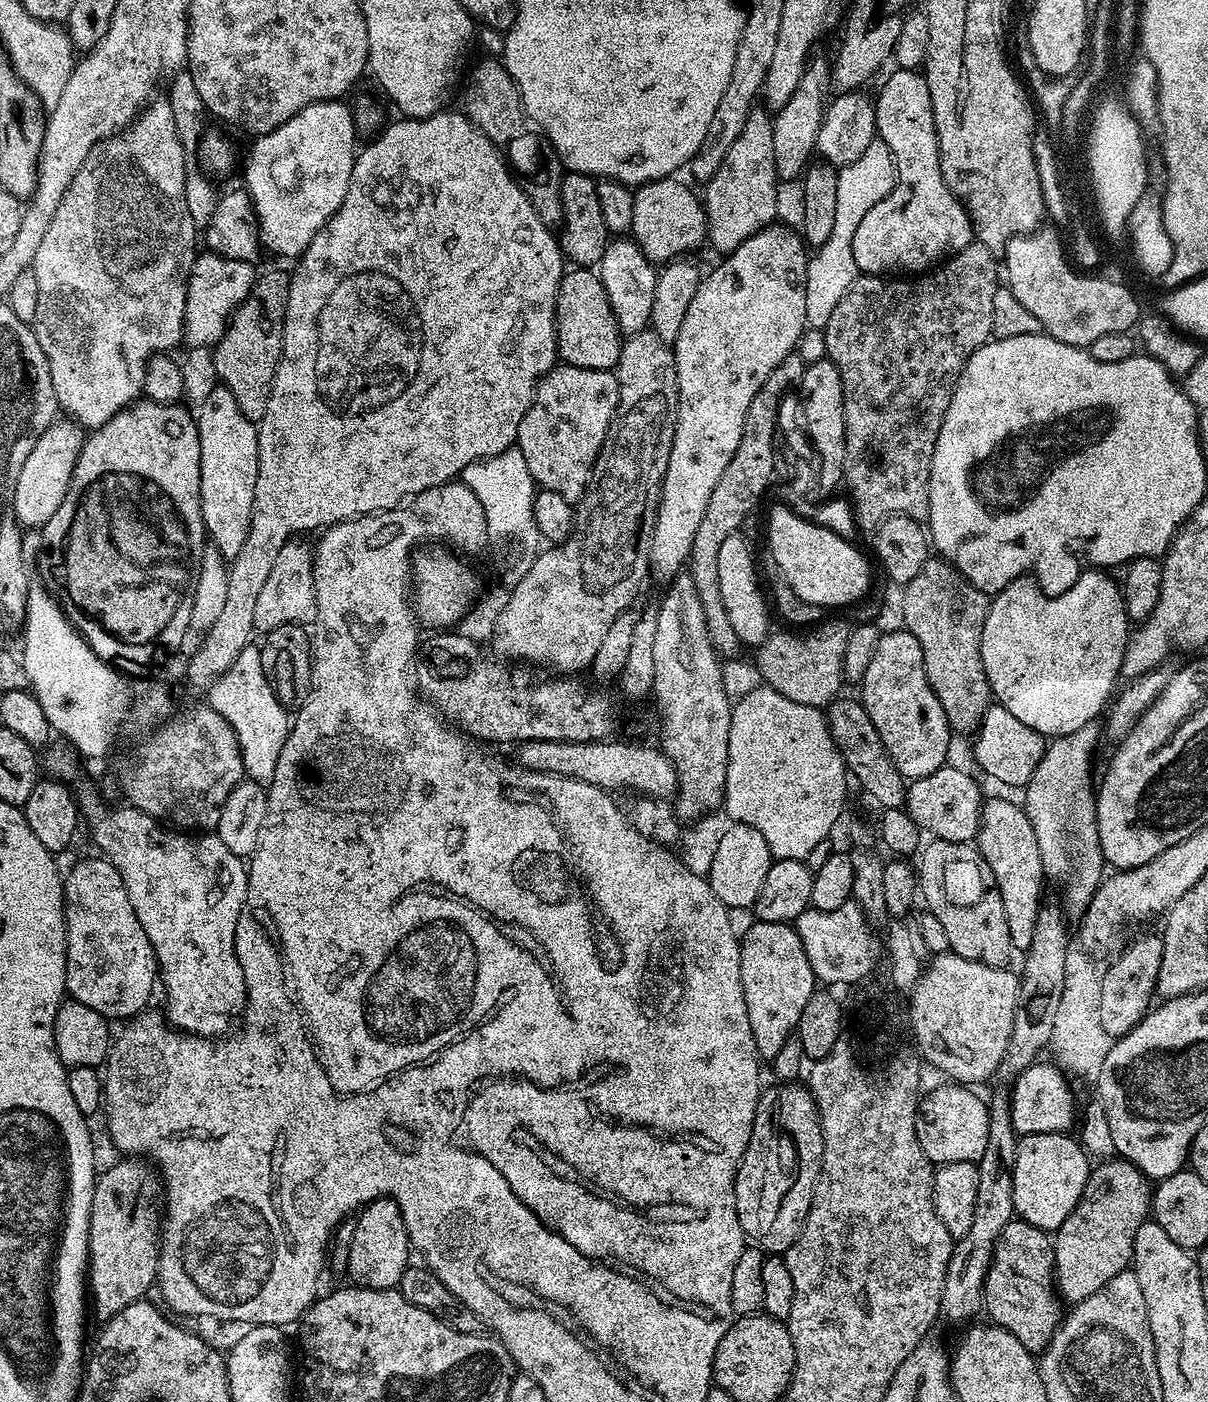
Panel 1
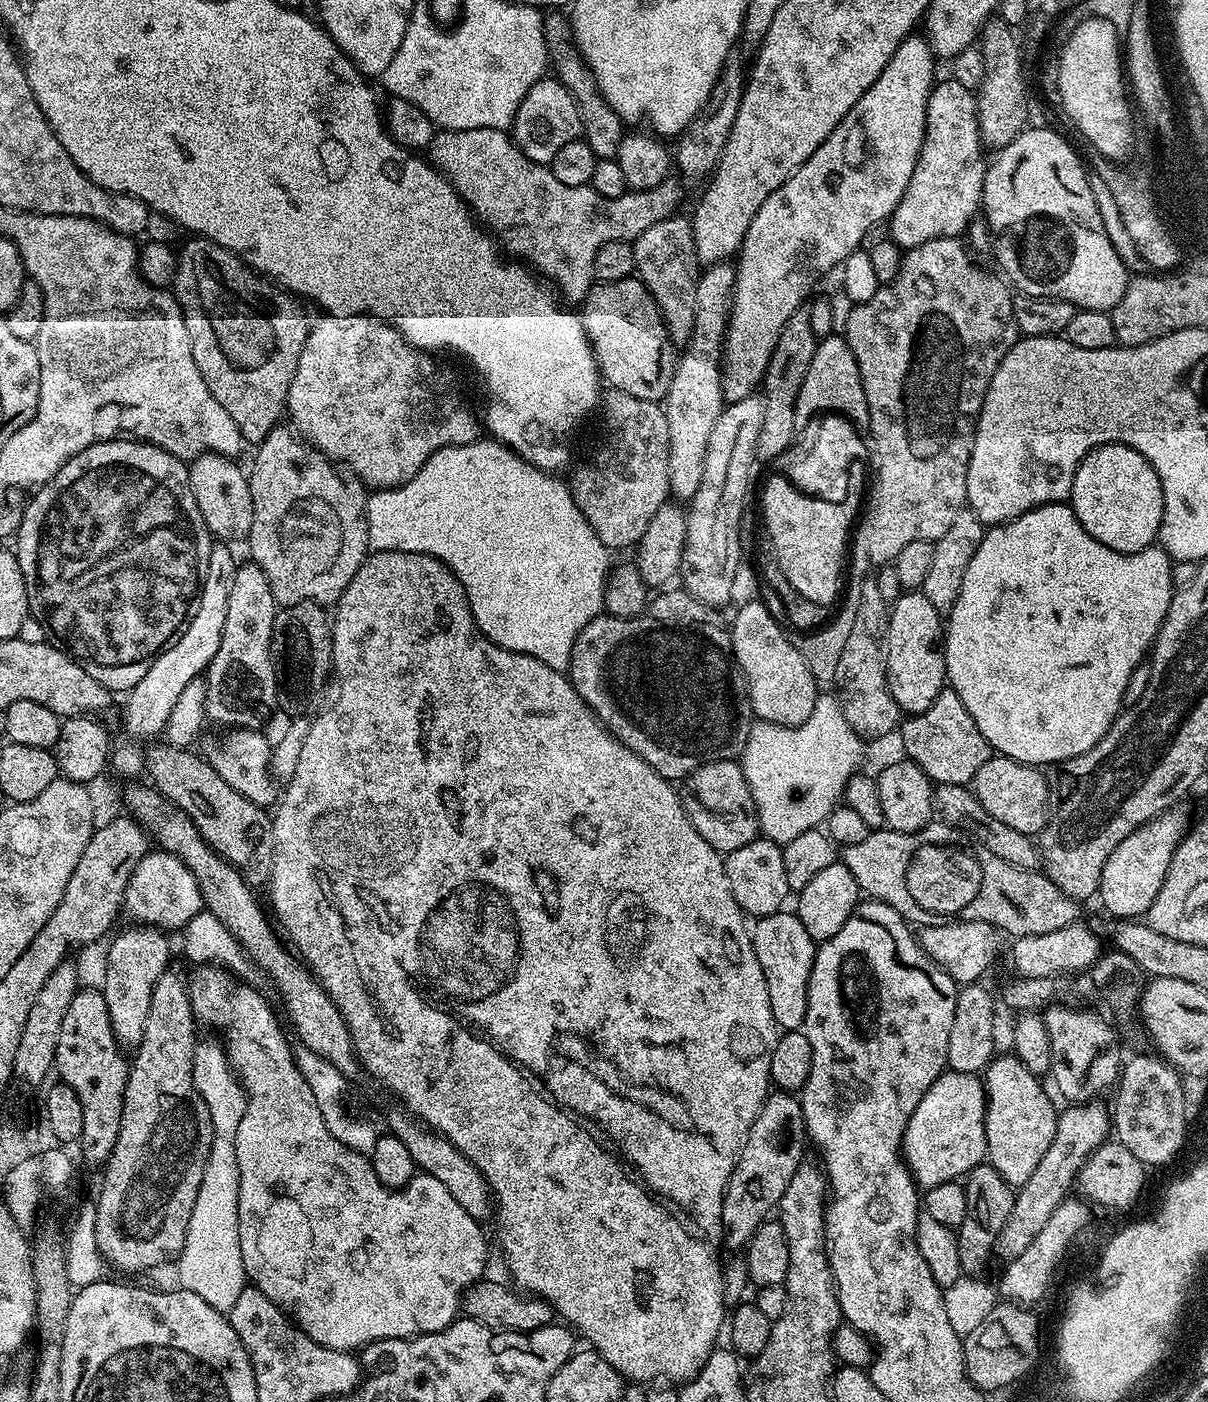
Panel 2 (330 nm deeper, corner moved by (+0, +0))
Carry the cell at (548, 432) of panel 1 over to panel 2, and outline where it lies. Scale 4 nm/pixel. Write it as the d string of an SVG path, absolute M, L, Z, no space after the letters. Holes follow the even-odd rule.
M608 388L602 396L602 412L608 423L608 456L596 452L589 464L573 467L570 487L572 497L582 510L586 522L608 549L635 549L658 506L669 499L670 430L666 426L663 407L655 400L634 398L622 390Z

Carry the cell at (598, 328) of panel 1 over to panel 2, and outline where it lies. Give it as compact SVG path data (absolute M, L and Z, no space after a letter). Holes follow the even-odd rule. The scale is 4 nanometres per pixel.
M638 278L593 283L582 305L582 319L588 341L592 343L592 352L596 355L596 366L600 369L603 383L608 388L617 388L622 390L622 394L630 394L634 398L663 401L665 394L670 390L678 356L675 351L671 352L673 349L669 347L668 331L660 307L654 302L648 287Z

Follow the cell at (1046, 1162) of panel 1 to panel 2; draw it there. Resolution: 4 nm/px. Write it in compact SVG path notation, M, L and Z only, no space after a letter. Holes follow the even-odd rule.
M1014 1054L1007 1055L997 1055L982 1076L988 1098L988 1113L984 1119L988 1143L986 1160L1008 1184L1019 1186L1030 1182L1030 1174L1034 1174L1038 1162L1042 1162L1042 1154L1046 1154L1050 1142L1054 1142L1058 1108L1052 1105L1047 1090L1040 1085L1043 1084L1041 1077L1030 1074Z

